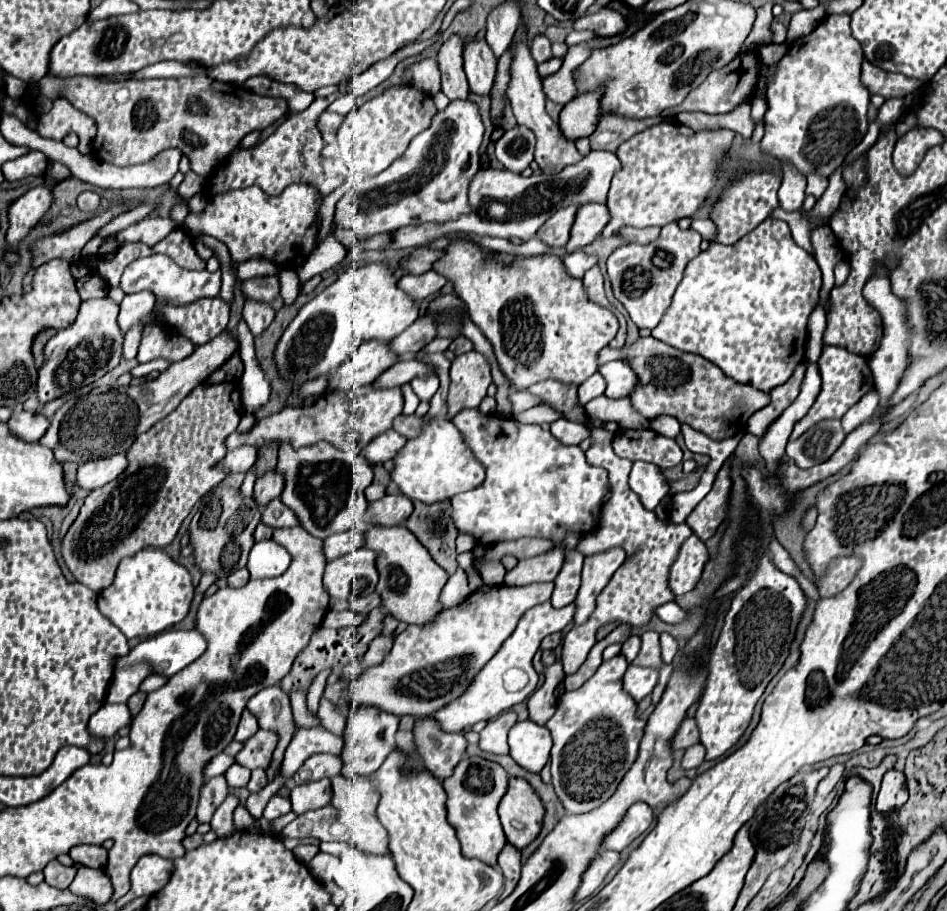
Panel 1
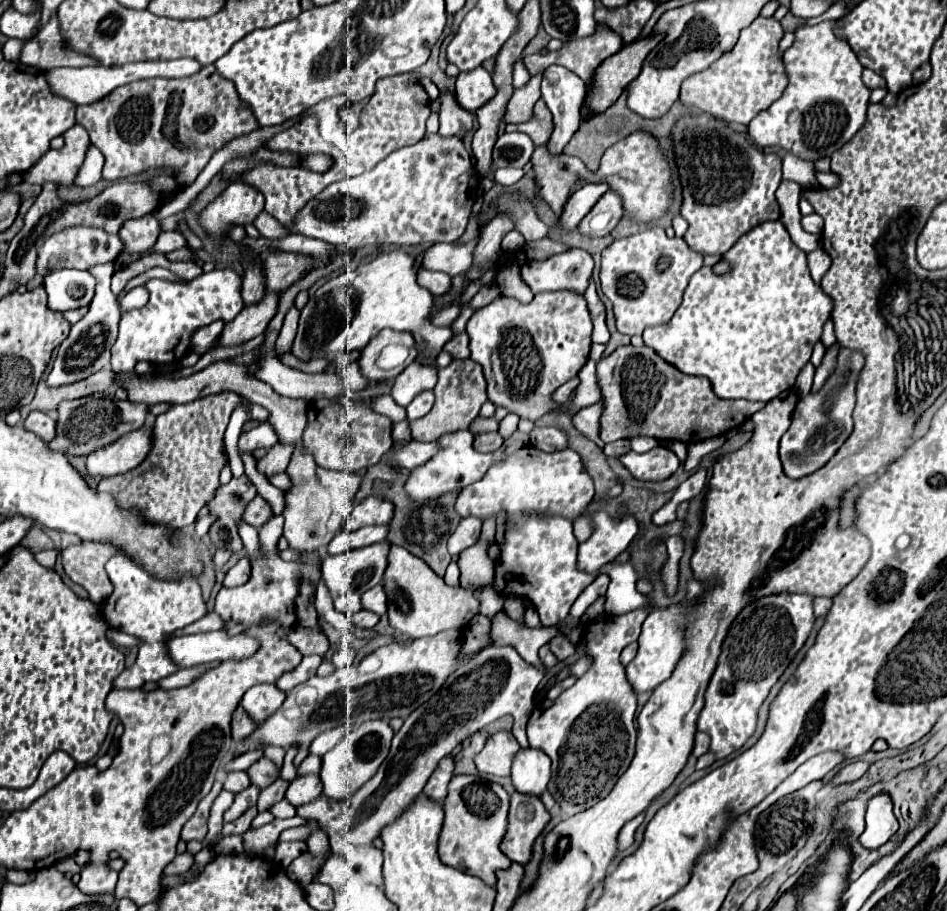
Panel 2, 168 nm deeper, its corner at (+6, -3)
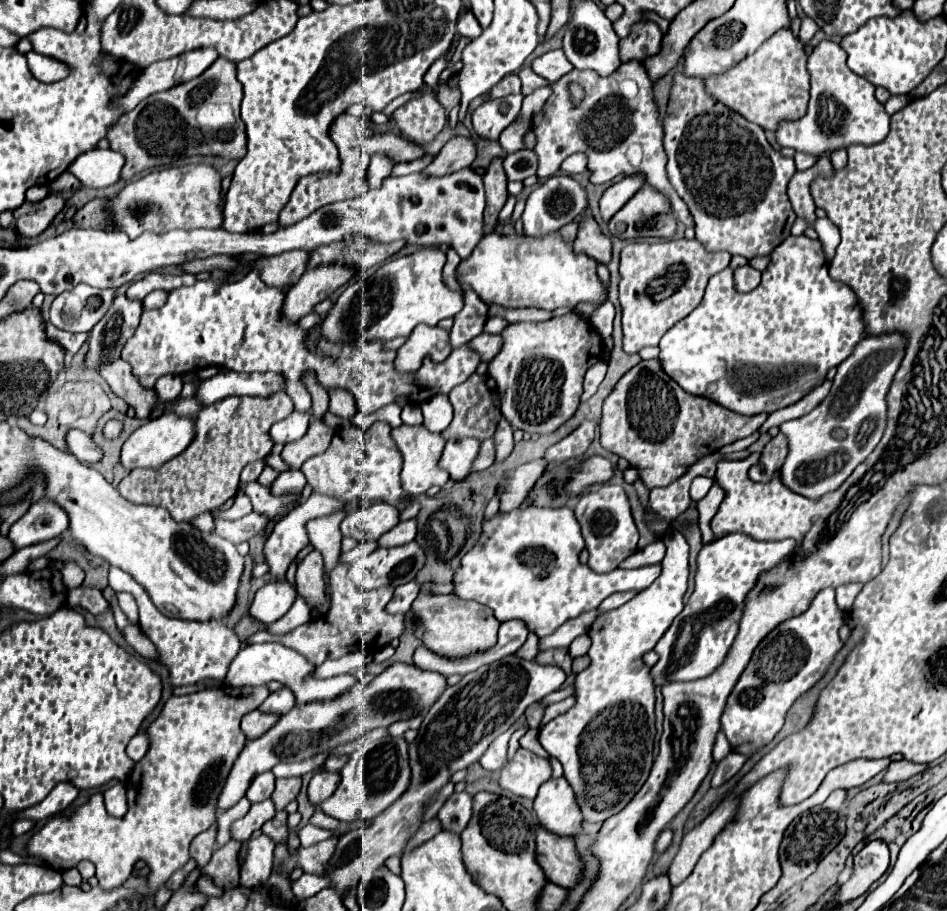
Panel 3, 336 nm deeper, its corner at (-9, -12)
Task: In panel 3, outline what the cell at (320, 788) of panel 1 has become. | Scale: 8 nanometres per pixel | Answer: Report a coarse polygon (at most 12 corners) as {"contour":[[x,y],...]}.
{"contour":[[320,770],[308,786],[312,804],[332,796],[340,784],[338,772]]}

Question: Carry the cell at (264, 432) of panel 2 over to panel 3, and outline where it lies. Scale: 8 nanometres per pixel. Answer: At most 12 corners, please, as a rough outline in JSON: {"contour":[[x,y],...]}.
{"contour":[[294,410],[270,430],[274,442],[288,444],[308,430],[310,412]]}

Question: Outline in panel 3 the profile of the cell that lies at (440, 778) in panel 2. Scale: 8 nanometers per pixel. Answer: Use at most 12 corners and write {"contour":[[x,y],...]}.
{"contour":[[452,794],[438,812],[444,830],[462,834],[472,818],[472,796]]}

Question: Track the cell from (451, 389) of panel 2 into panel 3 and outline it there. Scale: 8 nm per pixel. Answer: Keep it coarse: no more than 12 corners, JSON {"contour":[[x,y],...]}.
{"contour":[[472,374],[450,392],[446,440],[486,440],[502,420],[498,388]]}

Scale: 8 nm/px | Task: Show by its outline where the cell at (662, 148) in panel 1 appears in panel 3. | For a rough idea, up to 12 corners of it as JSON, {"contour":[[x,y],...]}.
{"contour":[[587,210],[576,238],[578,252],[606,265],[611,240]]}

